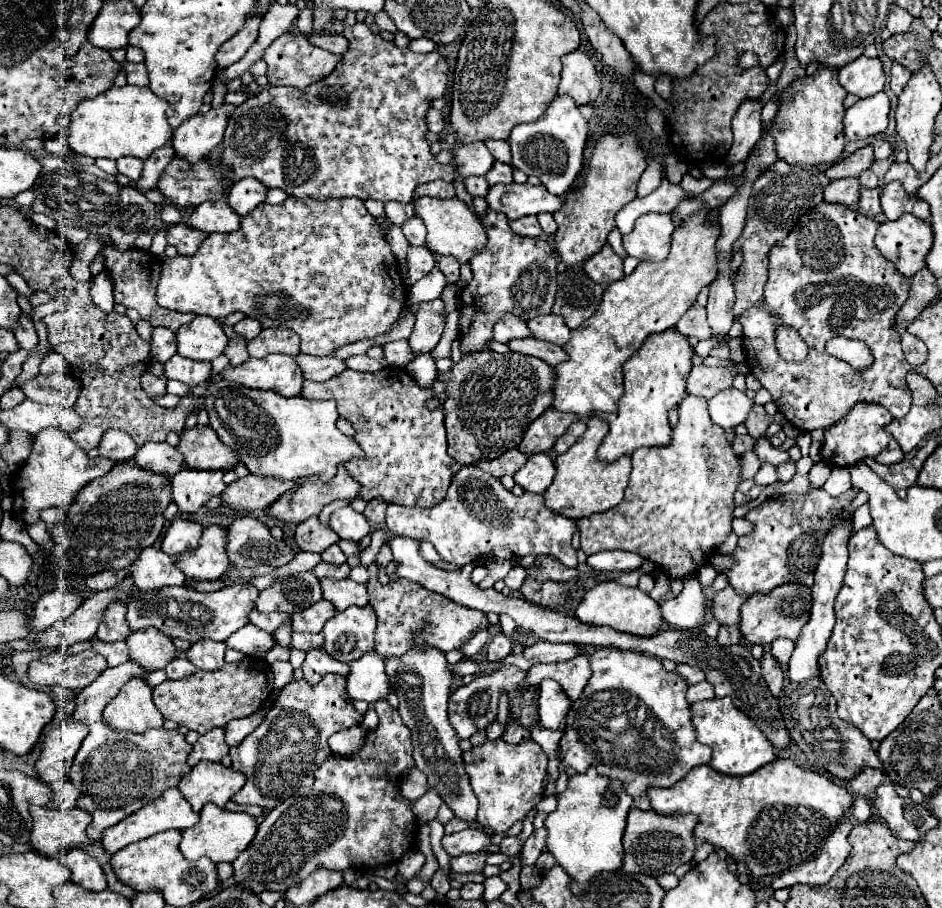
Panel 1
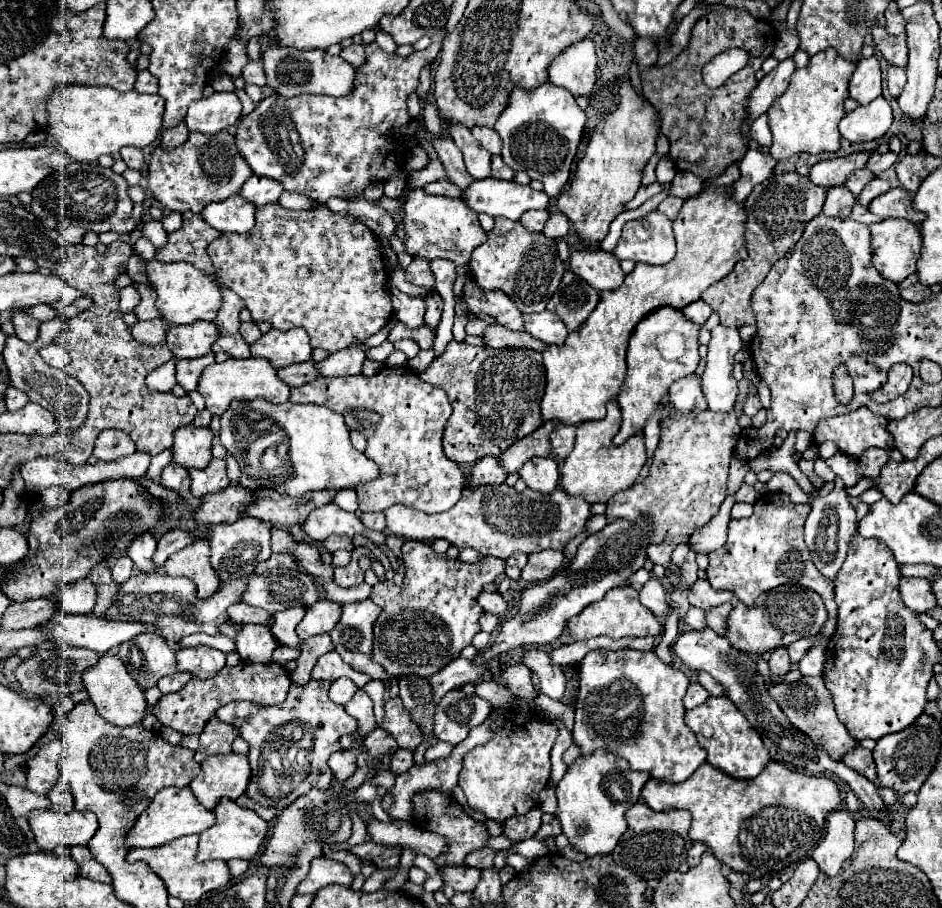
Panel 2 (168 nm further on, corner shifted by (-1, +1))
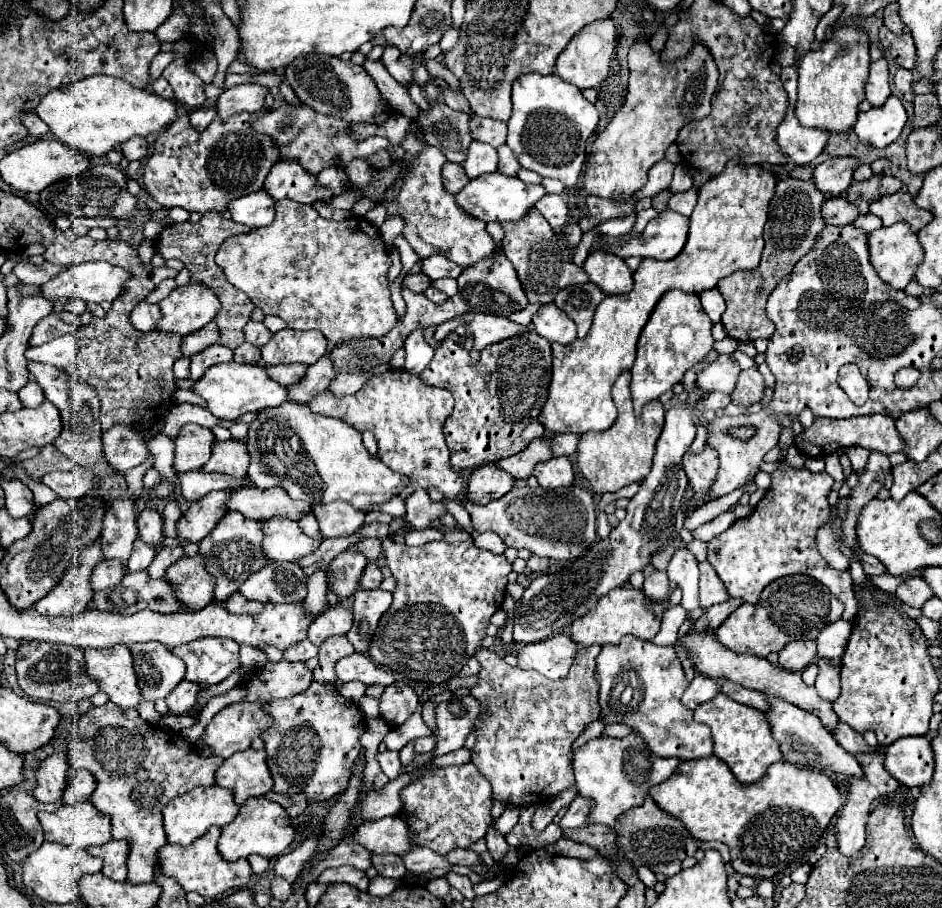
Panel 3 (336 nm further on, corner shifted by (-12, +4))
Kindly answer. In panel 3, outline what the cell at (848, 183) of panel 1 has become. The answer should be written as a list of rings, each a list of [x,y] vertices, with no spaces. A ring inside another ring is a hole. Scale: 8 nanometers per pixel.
[[[843,197],[827,199],[821,207],[821,213],[829,225],[849,225],[859,217],[859,209]]]

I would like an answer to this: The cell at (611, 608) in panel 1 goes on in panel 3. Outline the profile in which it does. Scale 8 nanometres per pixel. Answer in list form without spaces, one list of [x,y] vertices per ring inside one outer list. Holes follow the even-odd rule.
[[[617,587],[615,591],[609,591],[609,595],[603,595],[599,603],[583,617],[575,619],[571,623],[569,633],[575,643],[581,645],[607,645],[607,643],[619,643],[625,635],[635,635],[639,639],[651,641],[661,629],[661,619],[655,617],[651,609],[647,609],[647,599],[643,591],[633,587]]]

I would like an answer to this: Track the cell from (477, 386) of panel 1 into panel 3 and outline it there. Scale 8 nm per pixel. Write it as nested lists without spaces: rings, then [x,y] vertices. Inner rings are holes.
[[[533,329],[503,343],[487,345],[479,361],[471,359],[457,333],[449,333],[419,377],[427,385],[449,389],[455,397],[455,409],[443,425],[455,471],[475,469],[511,457],[523,451],[531,439],[545,433],[537,417],[549,395],[551,343]]]

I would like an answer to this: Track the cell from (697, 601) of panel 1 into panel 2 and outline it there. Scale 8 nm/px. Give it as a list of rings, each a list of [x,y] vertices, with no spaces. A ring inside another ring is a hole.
[[[650,578],[644,588],[640,590],[640,596],[638,596],[640,604],[646,606],[654,616],[664,616],[664,614],[670,614],[670,604],[666,602],[666,590],[664,586],[656,580],[656,578]]]

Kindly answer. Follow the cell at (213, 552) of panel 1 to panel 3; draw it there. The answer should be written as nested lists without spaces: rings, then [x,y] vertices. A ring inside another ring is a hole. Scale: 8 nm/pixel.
[[[203,555],[181,557],[167,569],[165,579],[177,587],[177,599],[191,611],[199,611],[213,601],[215,581],[203,563]]]

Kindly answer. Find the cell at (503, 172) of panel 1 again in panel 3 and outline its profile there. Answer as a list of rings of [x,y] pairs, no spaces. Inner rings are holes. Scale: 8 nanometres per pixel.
[[[501,145],[501,147],[497,147],[497,153],[499,153],[499,173],[515,177],[519,171],[519,163],[517,163],[513,151],[507,145]]]

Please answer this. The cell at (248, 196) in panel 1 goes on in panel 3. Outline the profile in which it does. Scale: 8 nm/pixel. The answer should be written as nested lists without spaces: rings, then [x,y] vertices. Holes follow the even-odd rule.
[[[277,161],[263,187],[275,201],[293,199],[297,203],[313,203],[317,199],[331,199],[333,193],[317,187],[317,177],[307,175],[307,171],[295,161]]]

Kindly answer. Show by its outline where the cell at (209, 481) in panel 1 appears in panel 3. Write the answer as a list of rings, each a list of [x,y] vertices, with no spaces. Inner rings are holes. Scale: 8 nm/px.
[[[217,441],[213,445],[213,455],[203,467],[207,473],[223,473],[235,479],[243,479],[247,475],[249,455],[243,441]]]

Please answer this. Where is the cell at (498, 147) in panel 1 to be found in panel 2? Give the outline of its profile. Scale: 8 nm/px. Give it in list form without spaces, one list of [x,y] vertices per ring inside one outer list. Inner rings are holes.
[[[476,126],[470,130],[472,136],[490,152],[490,154],[500,154],[500,136],[492,128]]]

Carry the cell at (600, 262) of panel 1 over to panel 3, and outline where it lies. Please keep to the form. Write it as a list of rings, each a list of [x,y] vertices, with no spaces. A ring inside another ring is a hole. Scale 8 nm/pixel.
[[[593,251],[587,255],[583,269],[589,279],[607,295],[629,293],[633,289],[633,273],[625,261],[609,251]]]

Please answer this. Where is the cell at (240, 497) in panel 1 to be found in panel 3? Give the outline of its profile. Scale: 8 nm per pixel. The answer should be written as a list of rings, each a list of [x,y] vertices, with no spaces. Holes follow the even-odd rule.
[[[213,491],[203,499],[195,501],[189,511],[177,521],[177,531],[181,539],[199,543],[227,513],[227,499],[231,491]]]

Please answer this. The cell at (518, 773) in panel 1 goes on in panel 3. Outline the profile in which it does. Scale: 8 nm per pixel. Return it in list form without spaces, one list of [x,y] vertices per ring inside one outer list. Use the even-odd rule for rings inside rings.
[[[599,645],[577,651],[569,675],[561,681],[545,679],[537,671],[509,667],[489,649],[475,653],[481,671],[479,683],[471,687],[471,695],[481,701],[483,711],[489,711],[489,719],[477,729],[479,739],[471,761],[491,783],[493,799],[513,807],[537,805],[541,797],[547,801],[573,785],[571,745],[599,717],[599,685],[593,677],[599,651]]]

